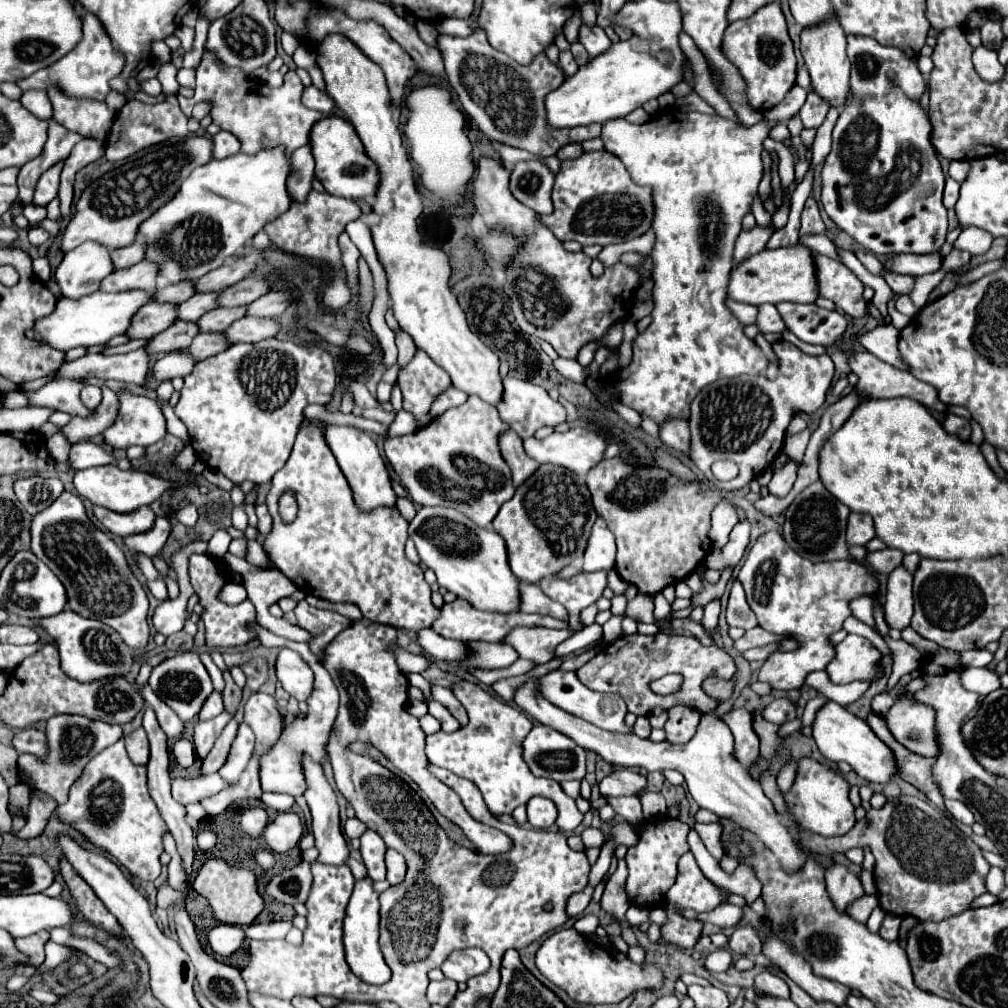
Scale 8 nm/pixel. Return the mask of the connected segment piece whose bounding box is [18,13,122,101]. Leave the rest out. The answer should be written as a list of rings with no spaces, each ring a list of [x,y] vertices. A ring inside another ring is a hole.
[[[84,13],[84,39],[82,39],[82,43],[78,43],[68,55],[64,55],[62,59],[58,59],[50,67],[44,67],[42,71],[36,71],[34,75],[30,75],[26,79],[20,79],[18,87],[22,91],[28,91],[28,89],[46,91],[50,87],[56,87],[68,97],[106,101],[106,97],[110,93],[110,79],[122,71],[122,55],[112,49],[112,43],[108,41],[106,35],[108,33],[104,31],[100,19]]]

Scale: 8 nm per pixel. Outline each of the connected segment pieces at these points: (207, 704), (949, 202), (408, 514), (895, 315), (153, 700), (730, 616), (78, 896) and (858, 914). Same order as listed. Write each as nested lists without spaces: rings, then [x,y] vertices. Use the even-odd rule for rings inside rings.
[[[212,693],[206,701],[204,701],[204,705],[202,705],[202,711],[200,711],[200,719],[202,721],[206,721],[206,719],[212,719],[212,717],[216,717],[216,715],[220,715],[224,711],[224,705],[222,705],[222,695],[220,693]]]
[[[952,177],[946,179],[946,189],[944,189],[944,205],[950,209],[956,205],[958,201],[958,191],[960,191],[960,183],[954,181]]]
[[[398,499],[396,503],[400,515],[406,519],[406,521],[412,521],[412,517],[416,515],[416,509],[414,509],[414,503],[410,499]]]
[[[894,293],[894,297],[890,299],[890,303],[888,303],[888,313],[890,313],[892,325],[894,325],[894,327],[898,327],[898,329],[904,329],[904,327],[908,325],[908,321],[910,321],[910,319],[908,319],[908,317],[904,317],[904,315],[900,315],[900,313],[896,311],[894,303],[896,303],[896,299],[898,299],[898,297],[900,297],[900,295],[896,295],[896,293]]]
[[[144,685],[142,697],[144,697],[144,701],[154,709],[156,719],[158,719],[162,731],[166,733],[166,737],[168,737],[168,739],[180,737],[182,731],[184,731],[184,723],[178,719],[178,715],[176,715],[162,699],[158,699],[158,695],[150,689],[150,685]]]
[[[734,581],[734,587],[730,591],[730,601],[728,601],[728,609],[726,609],[726,619],[730,627],[742,627],[742,629],[752,629],[758,625],[756,615],[752,613],[752,609],[746,603],[744,597],[744,589],[740,585],[740,581]]]
[[[62,861],[60,871],[62,871],[66,887],[72,891],[72,895],[76,899],[80,913],[88,921],[92,921],[96,927],[102,927],[102,929],[112,931],[112,933],[120,933],[122,927],[116,923],[116,917],[104,907],[104,903],[96,897],[92,887],[74,871],[74,867],[68,861]]]
[[[862,895],[860,899],[856,899],[854,903],[850,903],[850,905],[846,907],[846,913],[848,913],[852,919],[856,919],[858,923],[866,923],[874,907],[878,907],[876,895]]]

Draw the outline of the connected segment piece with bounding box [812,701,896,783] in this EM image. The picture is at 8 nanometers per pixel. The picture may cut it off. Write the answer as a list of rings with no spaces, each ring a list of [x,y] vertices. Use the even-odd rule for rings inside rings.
[[[828,701],[818,709],[816,719],[812,723],[812,737],[814,737],[820,753],[828,761],[832,761],[832,763],[846,761],[852,765],[852,769],[860,777],[864,777],[872,783],[888,783],[890,777],[896,773],[896,769],[894,769],[896,763],[894,763],[892,751],[880,739],[876,739],[872,729],[868,727],[868,723],[864,719],[852,715],[848,709],[840,707],[834,701]]]

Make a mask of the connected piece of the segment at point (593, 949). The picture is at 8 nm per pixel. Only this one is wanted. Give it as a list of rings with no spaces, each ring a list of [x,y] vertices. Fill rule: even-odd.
[[[560,929],[550,935],[536,951],[538,971],[552,981],[556,987],[564,989],[576,1003],[600,1005],[600,1003],[620,1003],[640,989],[662,987],[662,971],[652,965],[636,965],[630,959],[614,959],[612,953],[602,949],[594,939],[580,935],[576,929]]]

